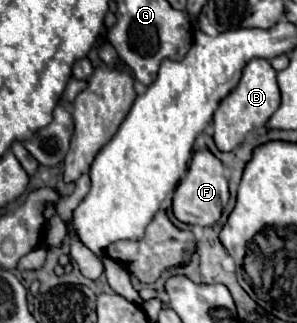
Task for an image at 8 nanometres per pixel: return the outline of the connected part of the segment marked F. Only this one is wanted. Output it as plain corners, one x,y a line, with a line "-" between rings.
196,150
188,174
184,176
182,184
178,184
174,196
172,196
172,212
174,216
184,222
184,224
198,224
198,226
214,226
220,216
224,206
228,204
228,180
222,162
210,152
210,150

